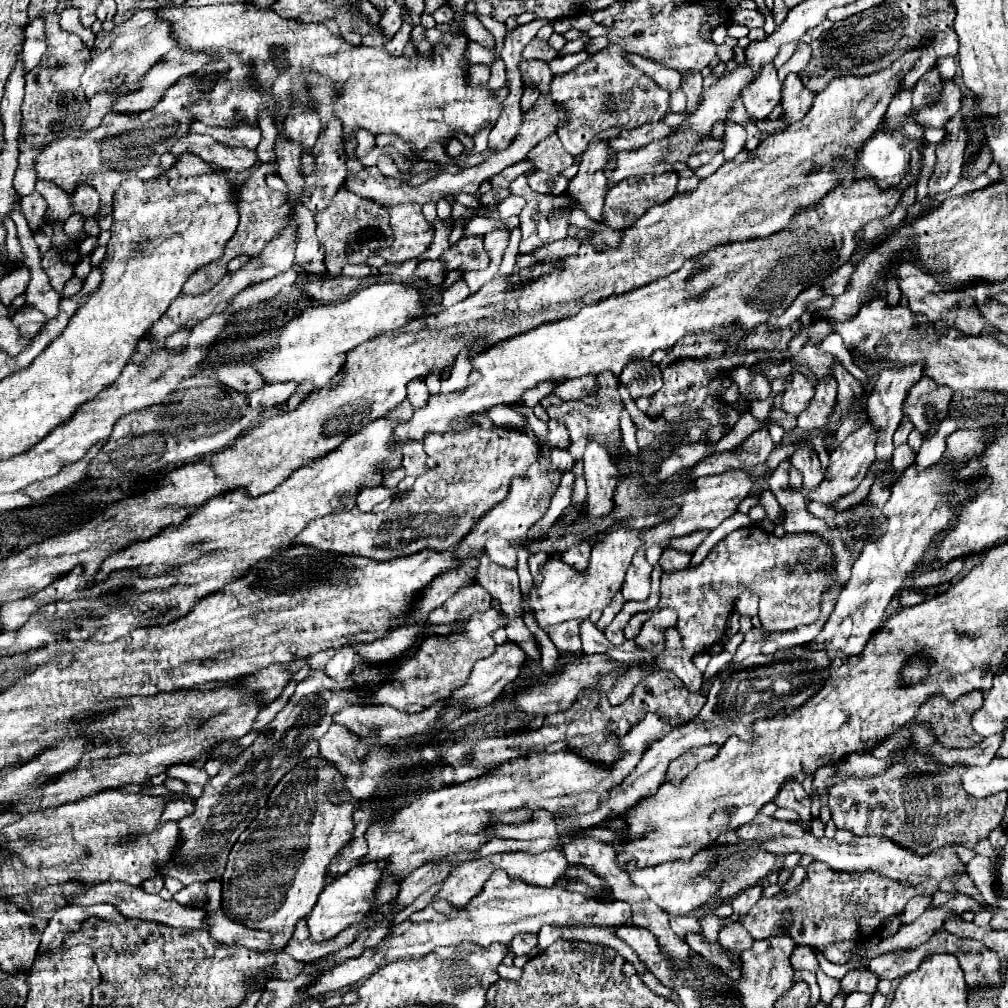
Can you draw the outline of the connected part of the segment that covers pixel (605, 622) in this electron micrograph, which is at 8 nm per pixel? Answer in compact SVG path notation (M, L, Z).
M619 592L619 596L615 596L615 600L603 610L603 616L601 616L601 620L597 622L597 628L603 632L605 630L605 626L609 626L611 624L611 620L621 612L621 608L623 608L623 604L625 604L625 598L623 598L623 594Z

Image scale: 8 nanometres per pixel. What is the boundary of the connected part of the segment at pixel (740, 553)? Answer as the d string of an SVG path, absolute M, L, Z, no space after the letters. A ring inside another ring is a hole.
M747 526L731 532L709 552L709 556L695 568L681 572L663 572L661 578L661 602L657 608L675 608L679 614L677 632L683 638L685 654L697 654L701 650L709 650L725 632L727 618L731 616L733 602L743 590L755 590L761 596L759 602L759 620L769 632L785 632L793 630L799 624L811 624L819 618L819 604L825 588L833 580L833 552L823 538L817 534L785 534L775 536L757 526Z

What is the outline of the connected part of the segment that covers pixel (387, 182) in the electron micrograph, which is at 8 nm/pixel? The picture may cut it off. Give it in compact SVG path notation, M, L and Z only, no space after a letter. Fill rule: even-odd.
M365 168L357 174L349 174L343 188L351 190L353 194L373 200L381 206L401 204L401 202L417 202L415 192L411 186L399 178L389 178L379 172L379 168Z

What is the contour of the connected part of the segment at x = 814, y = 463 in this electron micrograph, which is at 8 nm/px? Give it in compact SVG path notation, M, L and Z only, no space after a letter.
M801 446L791 456L791 462L803 476L803 482L801 482L803 490L811 490L811 488L815 488L815 484L819 484L823 480L819 458L817 458L817 454L809 446Z

